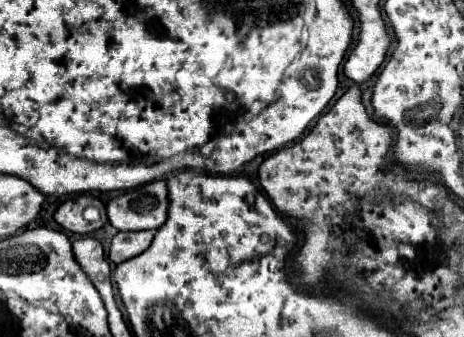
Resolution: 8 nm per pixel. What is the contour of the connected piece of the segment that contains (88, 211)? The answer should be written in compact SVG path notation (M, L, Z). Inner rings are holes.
M80 194L60 204L58 210L54 212L54 220L68 232L90 234L102 228L108 218L106 208L98 198L90 194Z

